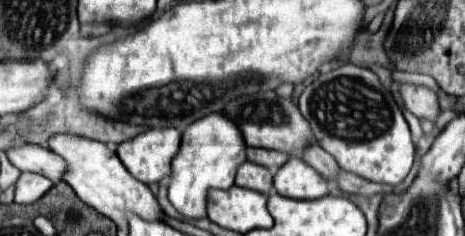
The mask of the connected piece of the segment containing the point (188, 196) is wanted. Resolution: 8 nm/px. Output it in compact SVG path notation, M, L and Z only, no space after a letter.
M224 113L206 115L190 123L182 133L182 143L172 159L172 181L168 187L170 203L184 217L206 217L208 189L230 189L238 165L246 161L246 143L238 125Z

